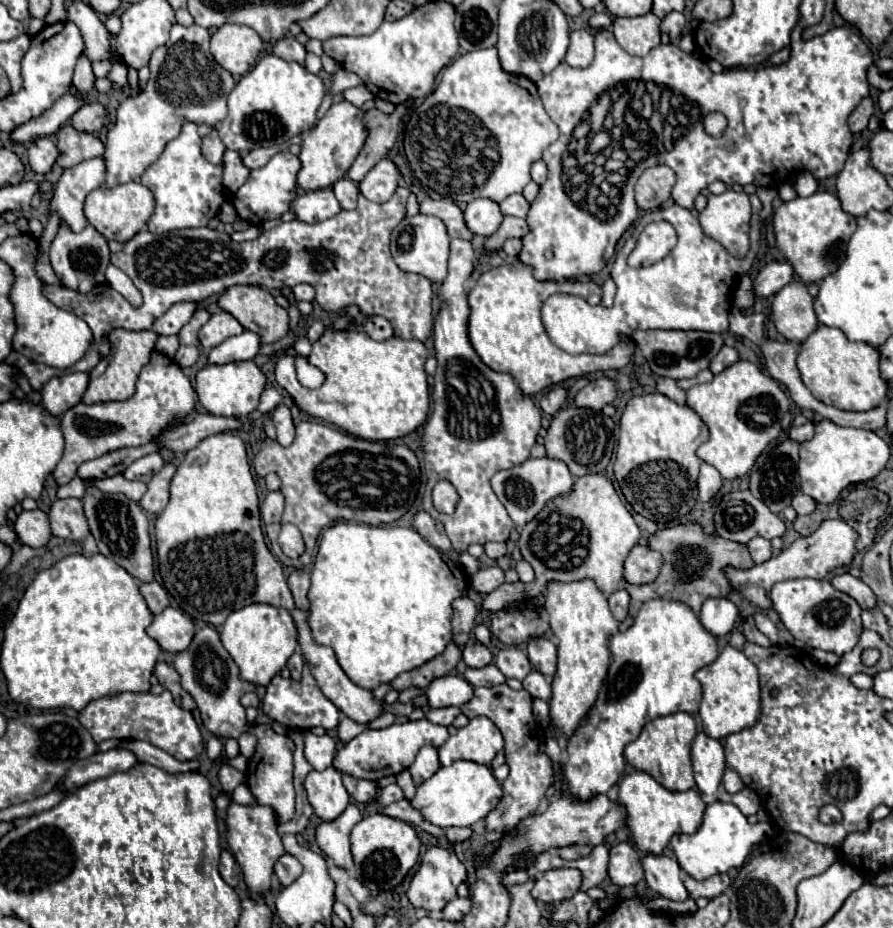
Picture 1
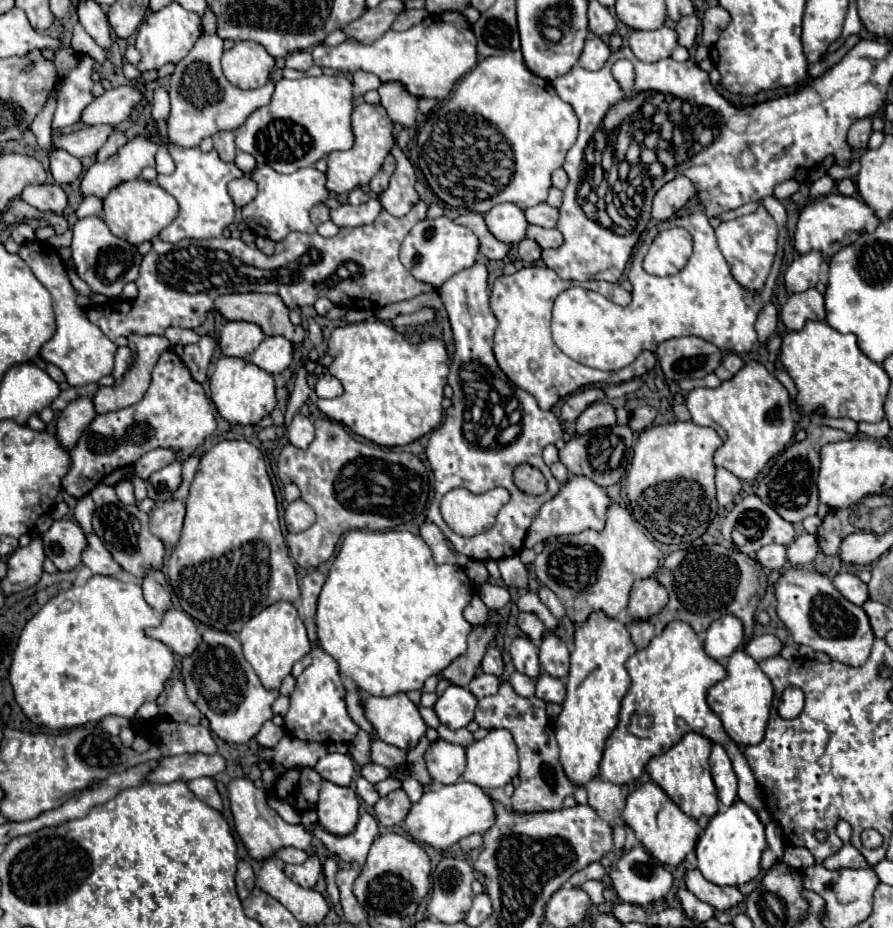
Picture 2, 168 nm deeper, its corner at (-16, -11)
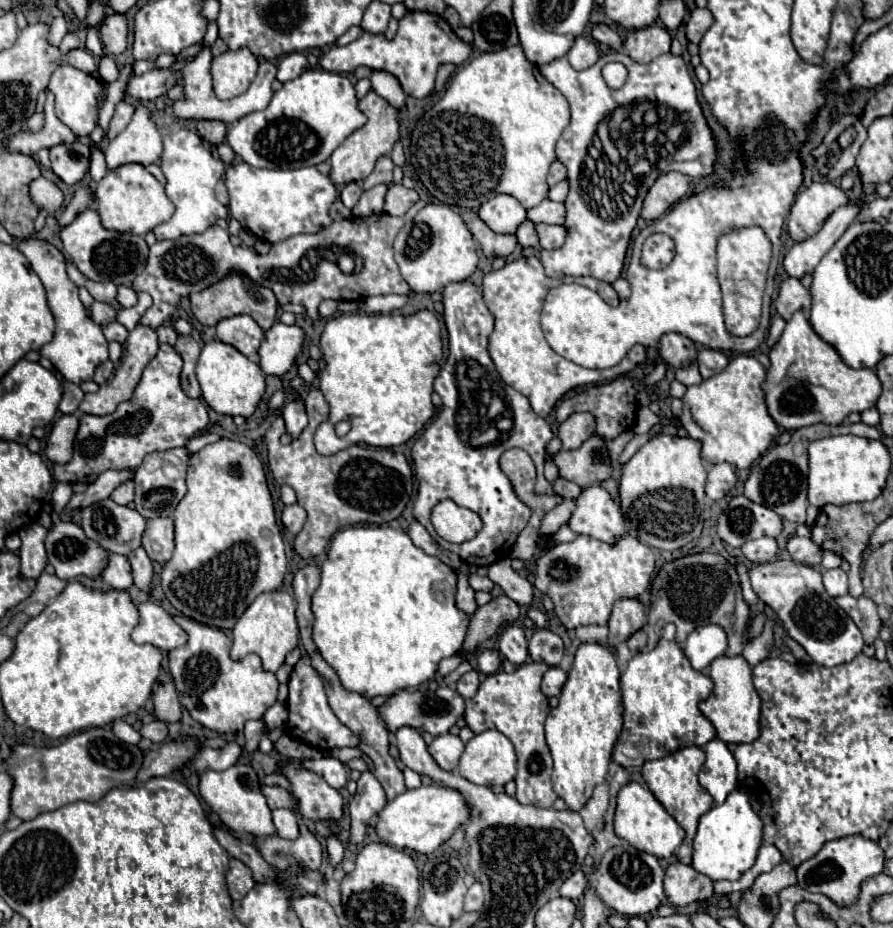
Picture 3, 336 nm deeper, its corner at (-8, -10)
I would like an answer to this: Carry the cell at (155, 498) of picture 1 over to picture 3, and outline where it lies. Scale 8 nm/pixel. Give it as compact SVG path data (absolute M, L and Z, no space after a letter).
M170 517L148 519L142 535L142 547L148 551L152 561L166 563L174 553L174 521Z

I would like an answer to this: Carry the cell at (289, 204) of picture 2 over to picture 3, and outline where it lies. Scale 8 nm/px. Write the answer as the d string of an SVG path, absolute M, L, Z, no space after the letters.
M234 161L226 169L226 187L230 193L230 215L258 239L278 243L298 233L316 233L332 223L328 207L338 197L334 183L316 167L302 169L256 169L244 161Z

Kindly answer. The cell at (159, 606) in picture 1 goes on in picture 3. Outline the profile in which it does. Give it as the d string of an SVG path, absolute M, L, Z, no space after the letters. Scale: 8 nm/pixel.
M140 547L136 551L132 551L132 555L128 557L130 565L132 565L132 573L134 573L134 585L150 595L152 593L152 575L154 575L154 569L152 569L152 561L148 557L148 553Z

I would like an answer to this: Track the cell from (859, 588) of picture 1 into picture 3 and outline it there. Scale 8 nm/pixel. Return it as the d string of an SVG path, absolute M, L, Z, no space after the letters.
M840 567L838 569L822 569L822 577L824 577L824 587L832 597L840 597L840 595L848 593L848 579Z

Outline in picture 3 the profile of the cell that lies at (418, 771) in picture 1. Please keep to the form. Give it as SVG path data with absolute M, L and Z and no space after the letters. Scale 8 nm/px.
M448 733L448 737L438 735L428 745L428 751L430 751L430 755L434 757L434 761L438 763L440 769L454 771L458 761L460 761L460 755L464 753L464 743L460 741L458 735L452 735L452 733Z

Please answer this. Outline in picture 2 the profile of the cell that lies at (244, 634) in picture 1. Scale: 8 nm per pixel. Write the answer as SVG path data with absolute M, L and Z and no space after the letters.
M280 600L264 608L254 618L250 618L240 630L240 642L242 642L244 658L252 664L264 688L278 688L282 678L290 674L294 662L298 662L304 654L310 652L310 642L306 636L304 622L300 620L294 604L286 600Z

